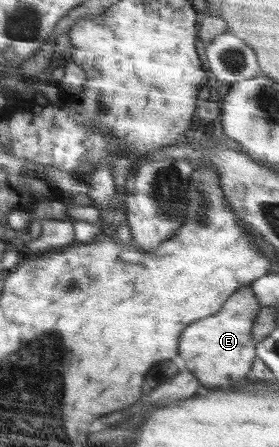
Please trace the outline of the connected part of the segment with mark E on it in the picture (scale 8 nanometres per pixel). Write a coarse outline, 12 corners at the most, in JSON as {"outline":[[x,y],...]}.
{"outline":[[250,286],[179,336],[203,386],[244,380],[257,358]]}

